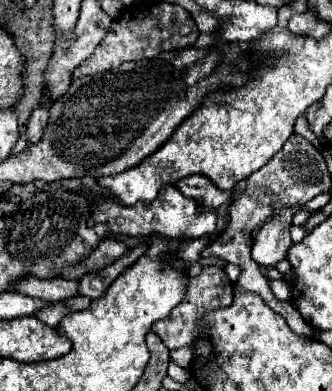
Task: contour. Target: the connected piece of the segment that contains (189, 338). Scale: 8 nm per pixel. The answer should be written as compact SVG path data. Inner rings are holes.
M206 266L200 276L188 280L188 290L186 290L184 300L178 306L174 306L166 318L158 320L152 326L152 330L162 338L162 342L166 344L168 350L176 350L180 346L192 346L200 332L196 320L200 320L206 312L212 312L212 310L218 310L218 308L224 308L230 304L232 304L232 282L226 278L222 268Z

